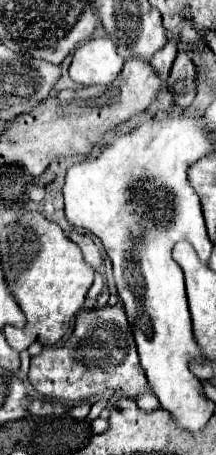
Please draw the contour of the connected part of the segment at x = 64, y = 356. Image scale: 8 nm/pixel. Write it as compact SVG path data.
M103 306L93 310L81 310L75 318L75 334L63 344L63 346L49 346L43 348L43 352L35 358L31 358L31 370L29 370L29 382L31 386L45 398L61 400L61 402L83 402L97 394L103 394L107 390L125 390L127 398L137 400L145 392L149 392L145 372L137 358L137 346L133 340L131 326L127 322L123 306Z

